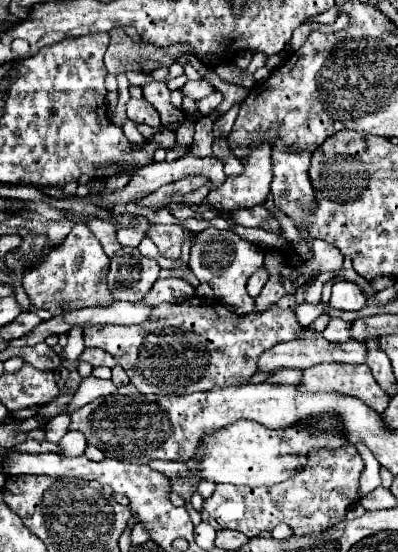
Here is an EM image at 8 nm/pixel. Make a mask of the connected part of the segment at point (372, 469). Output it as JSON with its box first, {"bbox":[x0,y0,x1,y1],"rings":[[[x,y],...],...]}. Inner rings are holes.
{"bbox":[359,450,381,496],"rings":[[[359,450],[359,454],[365,462],[365,468],[361,472],[361,496],[365,496],[369,490],[375,490],[381,484],[381,478],[379,478],[381,464],[375,460],[375,456],[369,450]]]}

